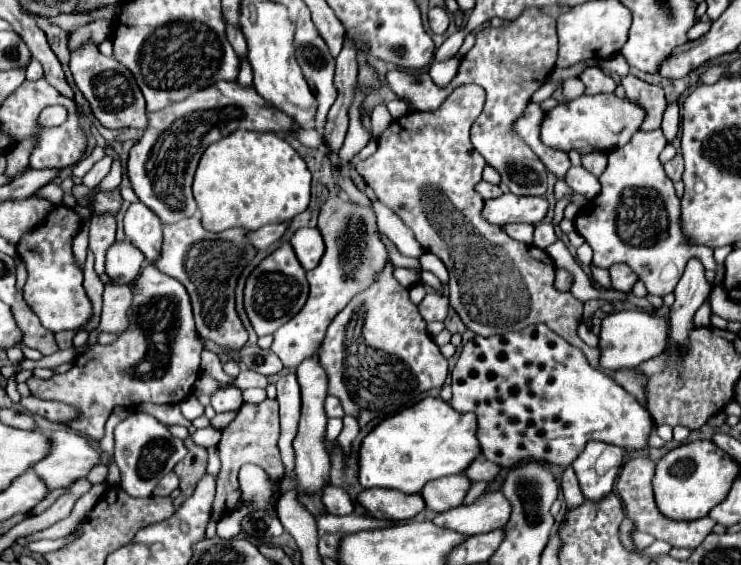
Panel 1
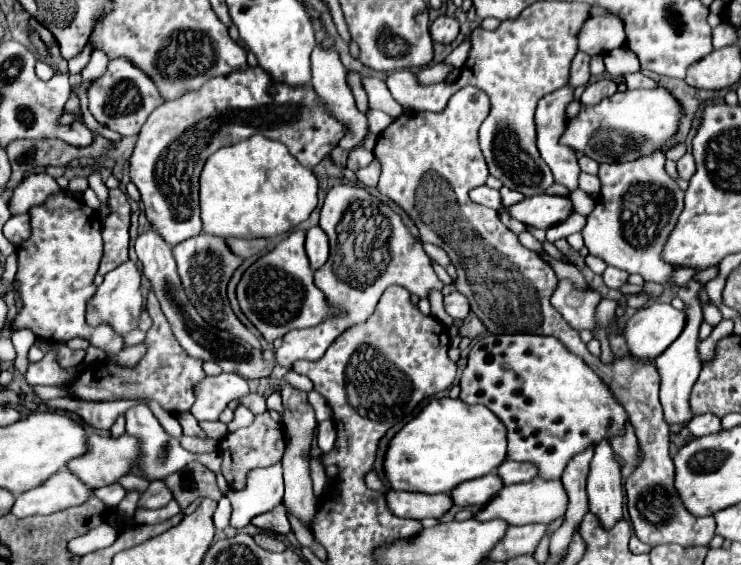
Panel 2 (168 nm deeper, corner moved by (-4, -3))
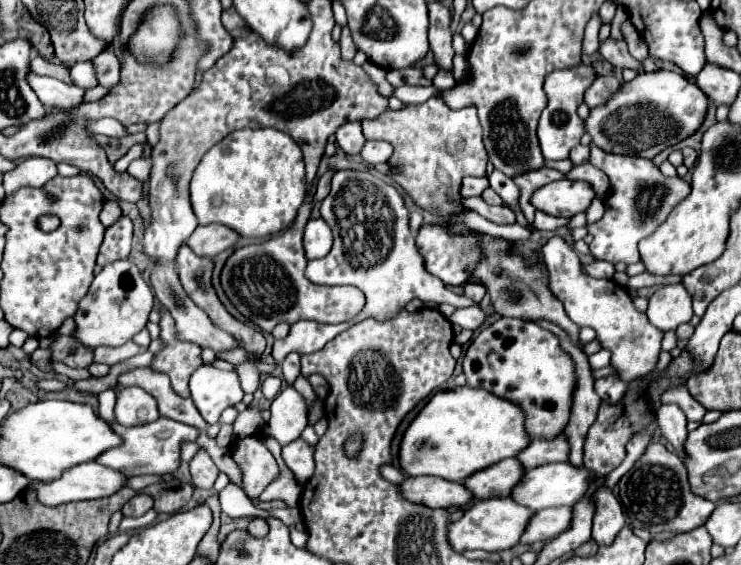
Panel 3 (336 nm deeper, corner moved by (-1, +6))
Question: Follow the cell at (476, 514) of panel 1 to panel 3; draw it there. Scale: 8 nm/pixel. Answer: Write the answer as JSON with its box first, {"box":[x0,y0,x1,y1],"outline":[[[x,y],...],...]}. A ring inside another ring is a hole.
{"box":[511,463,589,511],"outline":[[[549,463],[537,469],[529,469],[521,479],[521,483],[513,487],[511,499],[515,499],[515,503],[531,511],[541,511],[549,507],[573,507],[579,499],[583,499],[587,489],[589,489],[589,471],[585,467],[577,469],[571,467],[569,463]]]}

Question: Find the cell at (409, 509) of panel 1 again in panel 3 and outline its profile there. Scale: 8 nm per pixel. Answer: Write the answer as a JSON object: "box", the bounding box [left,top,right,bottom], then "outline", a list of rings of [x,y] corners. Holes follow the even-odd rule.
{"box":[399,477,473,509],"outline":[[[407,477],[399,485],[399,493],[409,503],[419,503],[431,509],[461,507],[471,501],[473,495],[463,483],[453,483],[441,477]]]}

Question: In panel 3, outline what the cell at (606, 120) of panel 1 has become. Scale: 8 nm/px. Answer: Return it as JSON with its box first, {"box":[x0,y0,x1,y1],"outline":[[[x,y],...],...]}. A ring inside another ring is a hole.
{"box":[585,71,707,159],"outline":[[[675,71],[641,73],[633,81],[623,83],[607,103],[591,109],[585,119],[585,133],[589,133],[591,141],[607,153],[653,159],[659,151],[679,143],[699,129],[705,119],[707,103],[707,95]]]}

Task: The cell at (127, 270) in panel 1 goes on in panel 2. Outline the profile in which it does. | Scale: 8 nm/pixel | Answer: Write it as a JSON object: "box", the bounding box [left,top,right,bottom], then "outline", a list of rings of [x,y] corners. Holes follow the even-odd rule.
{"box":[86,260,144,338],"outline":[[[128,260],[104,276],[104,282],[98,286],[96,294],[88,304],[86,320],[92,326],[108,324],[124,338],[128,332],[138,328],[138,318],[142,310],[144,310],[144,298],[140,292],[140,270],[132,260]]]}

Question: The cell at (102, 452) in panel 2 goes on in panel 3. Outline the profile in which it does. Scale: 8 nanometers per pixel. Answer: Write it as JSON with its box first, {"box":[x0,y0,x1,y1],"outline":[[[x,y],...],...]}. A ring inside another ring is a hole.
{"box":[95,417,199,477],"outline":[[[159,417],[157,421],[149,423],[149,425],[137,425],[137,427],[123,427],[119,423],[111,425],[113,431],[117,435],[121,435],[123,443],[117,447],[111,447],[107,451],[103,451],[95,461],[121,471],[123,475],[131,477],[131,475],[147,475],[147,473],[155,473],[155,475],[167,475],[171,471],[175,471],[179,467],[179,443],[181,441],[195,441],[199,435],[199,429],[177,423],[173,419],[167,417]],[[157,433],[171,433],[169,439],[157,439]]]}

